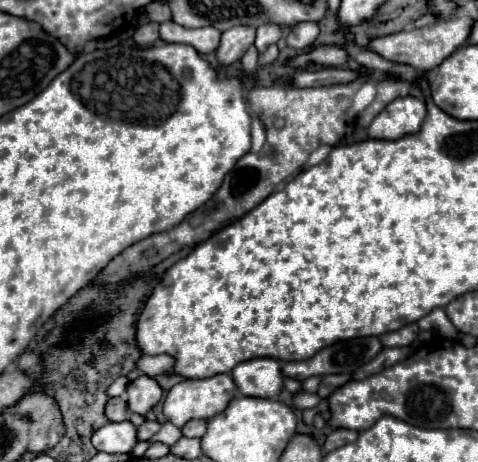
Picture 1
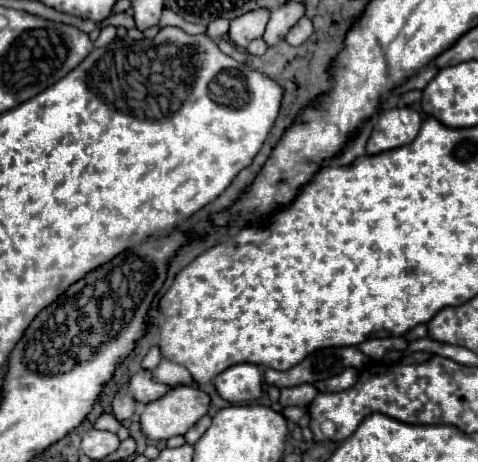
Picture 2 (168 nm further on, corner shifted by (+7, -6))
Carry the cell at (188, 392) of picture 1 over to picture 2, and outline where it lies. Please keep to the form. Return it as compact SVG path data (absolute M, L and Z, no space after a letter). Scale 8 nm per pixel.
M175 386L163 398L143 406L139 426L147 440L167 440L171 436L185 434L199 418L207 414L207 410L209 410L209 394L205 394L195 386Z

